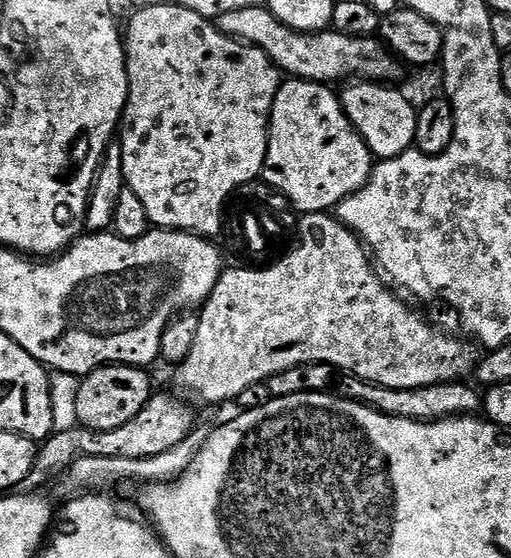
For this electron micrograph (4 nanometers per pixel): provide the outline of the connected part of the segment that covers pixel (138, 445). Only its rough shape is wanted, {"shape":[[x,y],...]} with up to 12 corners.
{"shape":[[152,395],[137,418],[48,436],[22,491],[70,473],[80,456],[144,460],[196,427],[178,395]]}

